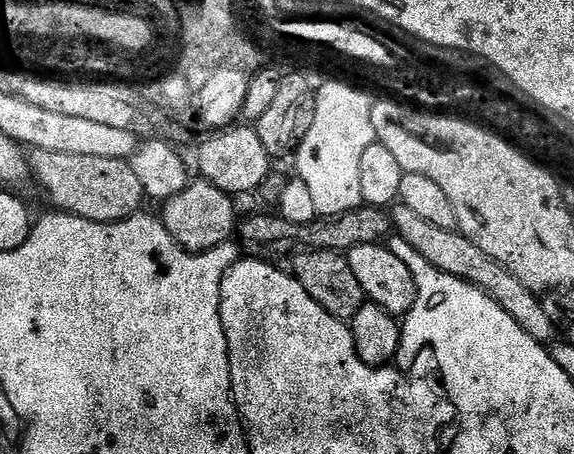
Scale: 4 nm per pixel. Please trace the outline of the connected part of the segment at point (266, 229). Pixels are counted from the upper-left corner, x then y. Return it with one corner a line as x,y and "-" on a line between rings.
363,206
333,218
319,218
311,222
311,224
304,225
293,224
292,222
283,220
282,217
277,214
271,214
271,216
250,216
247,220
245,217
236,229
236,240
240,245
241,251
245,253
247,257
267,262
282,262
278,260
284,259
285,256
287,256
287,258
293,257
301,248
306,250
328,250
329,252
348,254
356,246
383,243
383,241
391,235
391,232
392,216
387,209

